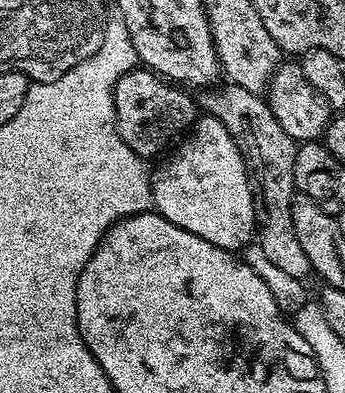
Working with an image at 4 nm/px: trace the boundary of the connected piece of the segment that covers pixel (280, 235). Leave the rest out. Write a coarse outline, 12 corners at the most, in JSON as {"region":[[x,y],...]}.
{"region":[[231,82],[199,97],[248,167],[262,254],[307,281],[292,221],[297,141]]}

